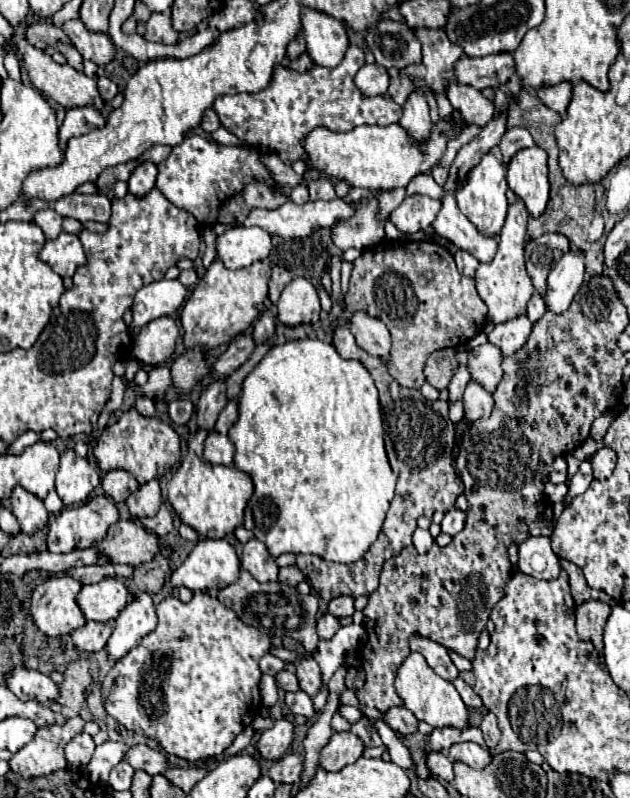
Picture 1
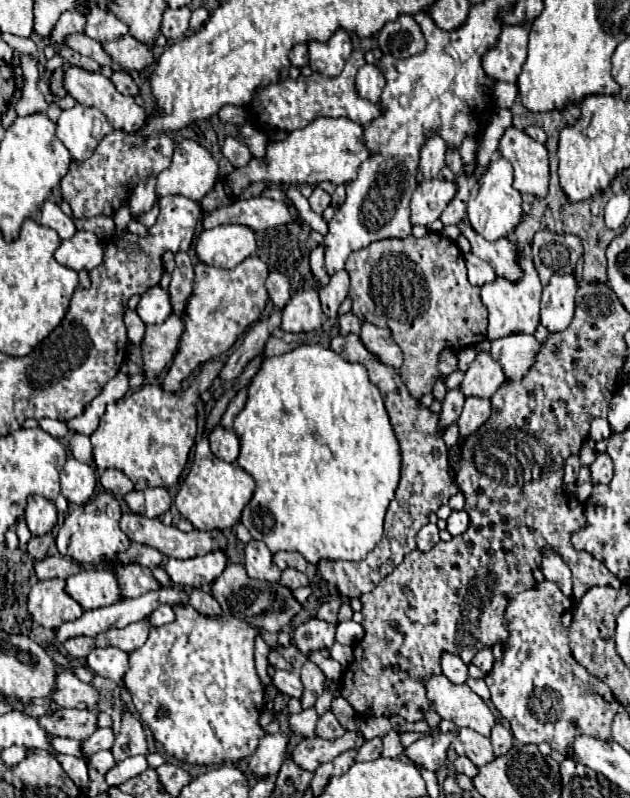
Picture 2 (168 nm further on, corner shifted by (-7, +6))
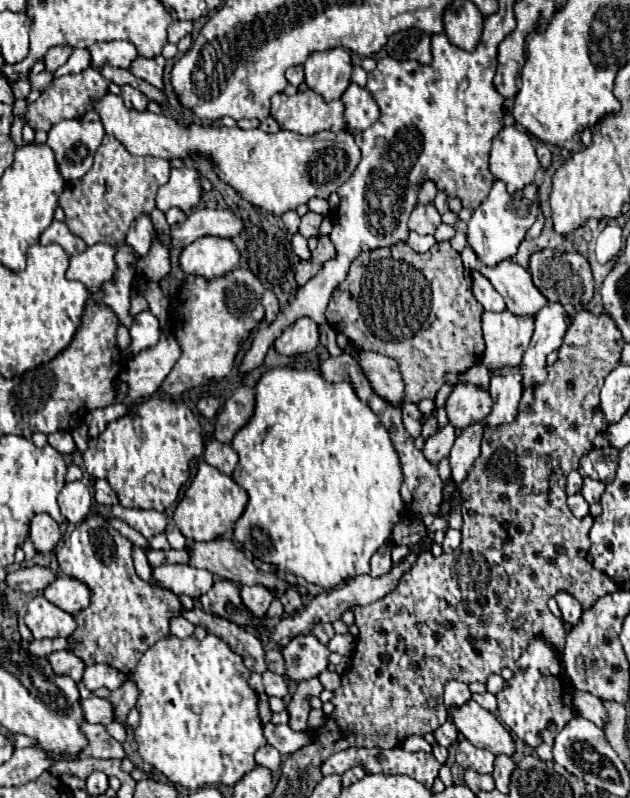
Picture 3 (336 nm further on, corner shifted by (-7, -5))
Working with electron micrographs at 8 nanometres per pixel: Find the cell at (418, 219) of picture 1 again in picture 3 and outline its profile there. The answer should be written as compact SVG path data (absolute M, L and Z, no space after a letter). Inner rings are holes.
M433 204L415 206L409 218L409 230L417 234L435 234L435 228L441 224L441 216Z

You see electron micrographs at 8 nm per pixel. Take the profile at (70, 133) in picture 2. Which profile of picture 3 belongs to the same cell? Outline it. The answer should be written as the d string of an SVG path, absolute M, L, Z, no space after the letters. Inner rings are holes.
M61 120L47 134L47 146L55 152L55 162L59 164L59 172L65 180L77 180L89 172L93 166L93 154L105 136L101 122L85 122L85 120Z

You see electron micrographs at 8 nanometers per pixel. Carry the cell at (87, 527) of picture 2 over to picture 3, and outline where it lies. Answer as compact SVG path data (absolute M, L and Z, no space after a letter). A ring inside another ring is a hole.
M93 516L93 518L87 518L85 522L81 522L79 526L75 526L75 530L63 538L63 544L55 550L55 554L57 554L57 562L59 562L61 570L67 576L87 584L93 592L89 606L75 614L77 630L67 638L67 642L73 644L69 648L69 652L73 652L79 660L83 660L85 666L109 664L123 674L131 674L135 670L137 662L141 660L141 656L147 652L147 648L151 648L157 640L171 636L171 632L169 632L171 618L181 616L185 610L181 606L179 596L169 590L159 590L159 588L151 586L149 582L143 582L137 576L137 572L133 568L133 558L131 558L131 542L127 538L123 538L117 530L113 530L105 518Z

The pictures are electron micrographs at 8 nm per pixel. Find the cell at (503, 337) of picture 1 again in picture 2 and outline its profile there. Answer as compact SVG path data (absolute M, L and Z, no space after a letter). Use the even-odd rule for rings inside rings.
M511 333L507 337L495 339L491 345L493 357L505 369L507 379L521 379L533 365L533 357L539 351L539 341L527 333Z

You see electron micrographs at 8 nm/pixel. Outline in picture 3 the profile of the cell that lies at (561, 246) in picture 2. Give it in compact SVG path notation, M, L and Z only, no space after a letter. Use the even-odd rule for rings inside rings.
M539 250L531 256L529 272L533 276L533 284L537 290L549 300L559 304L579 304L587 306L593 298L593 276L589 262L577 252L557 252L557 250Z

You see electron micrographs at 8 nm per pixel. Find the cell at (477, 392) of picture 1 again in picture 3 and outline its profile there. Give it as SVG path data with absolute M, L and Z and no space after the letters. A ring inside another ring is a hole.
M471 424L469 428L457 432L457 440L455 440L451 454L449 454L451 478L457 486L467 478L469 468L473 466L475 458L479 456L481 438L483 438L483 426L481 424Z

